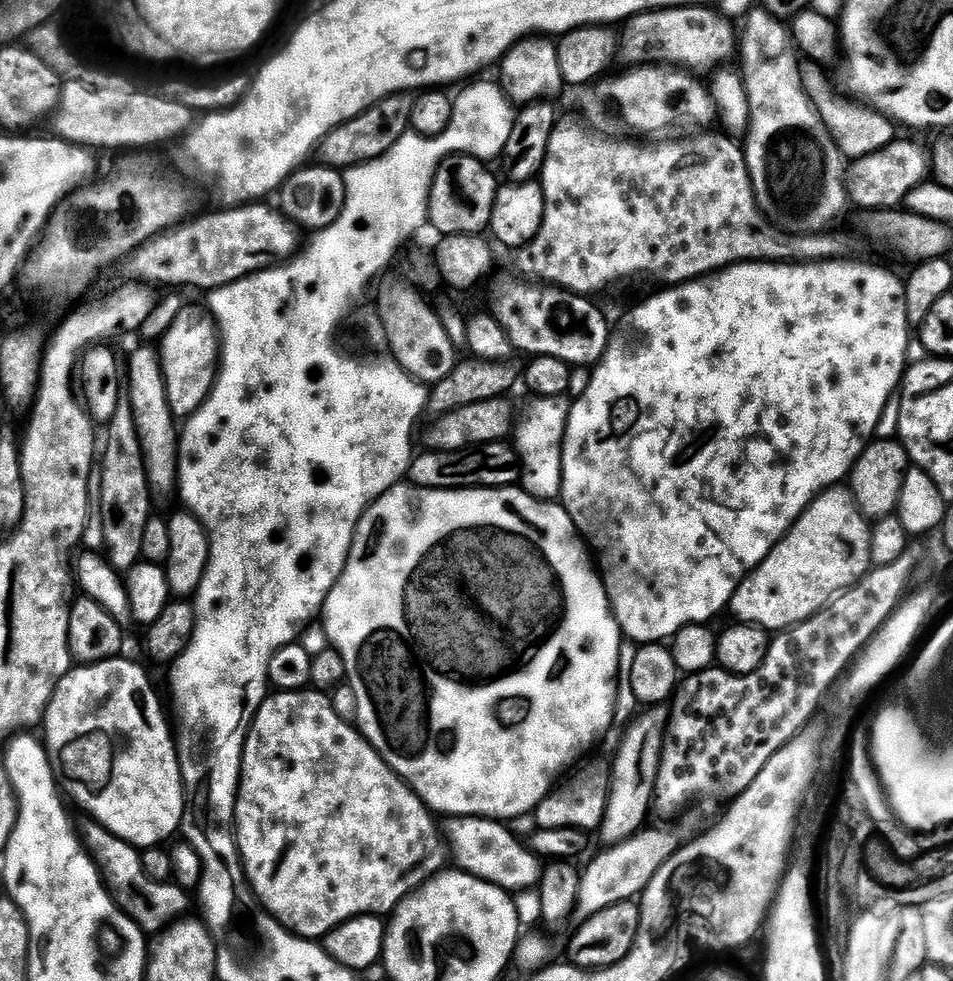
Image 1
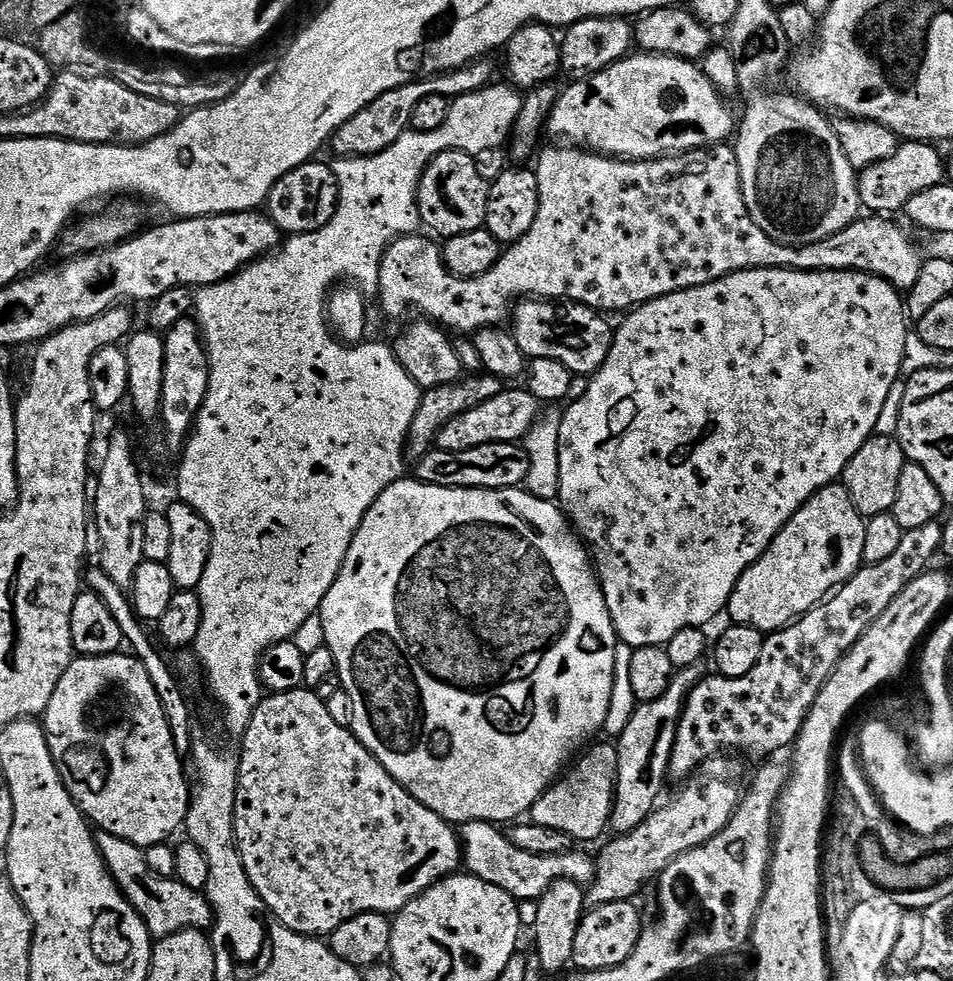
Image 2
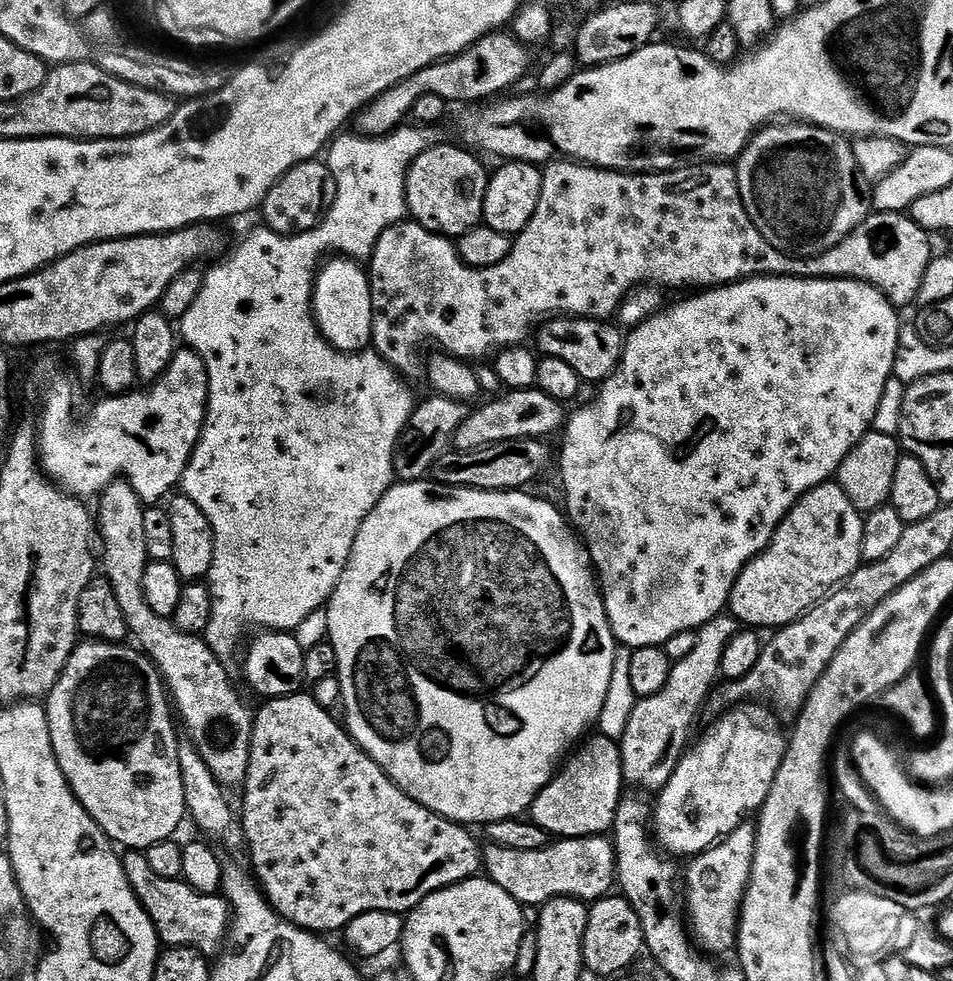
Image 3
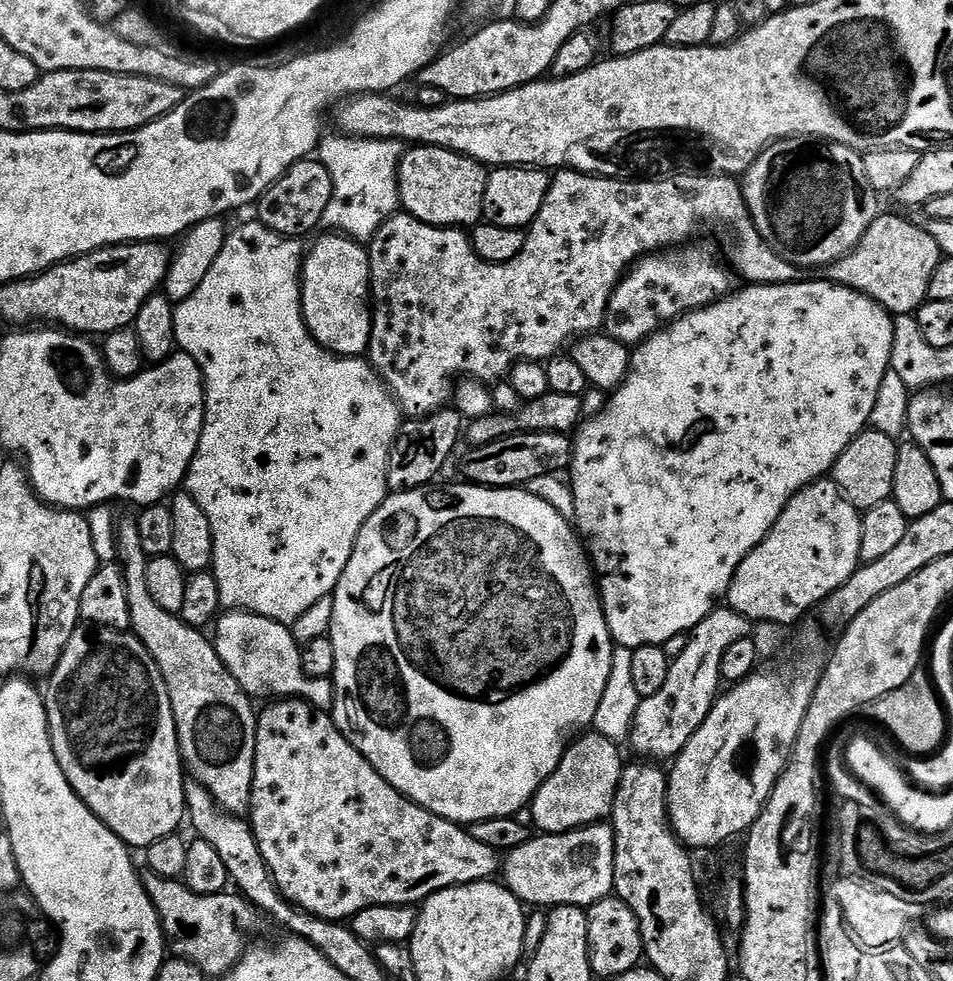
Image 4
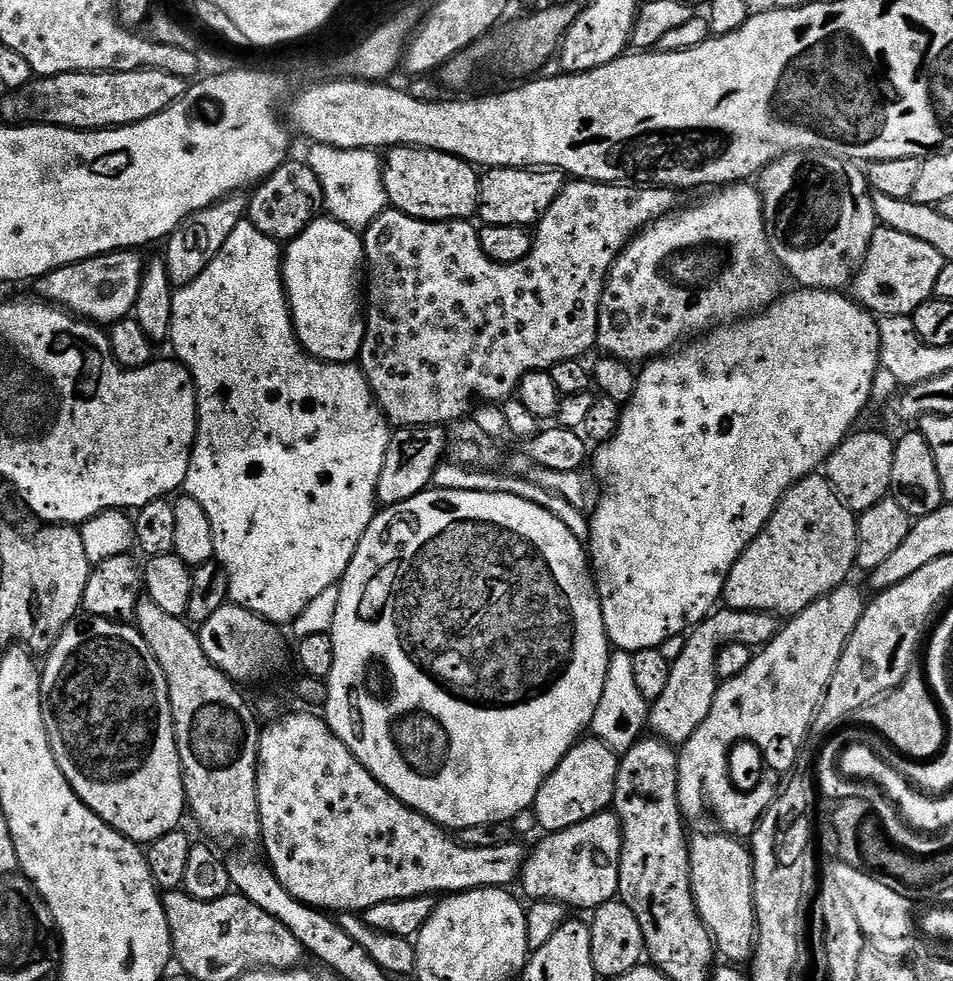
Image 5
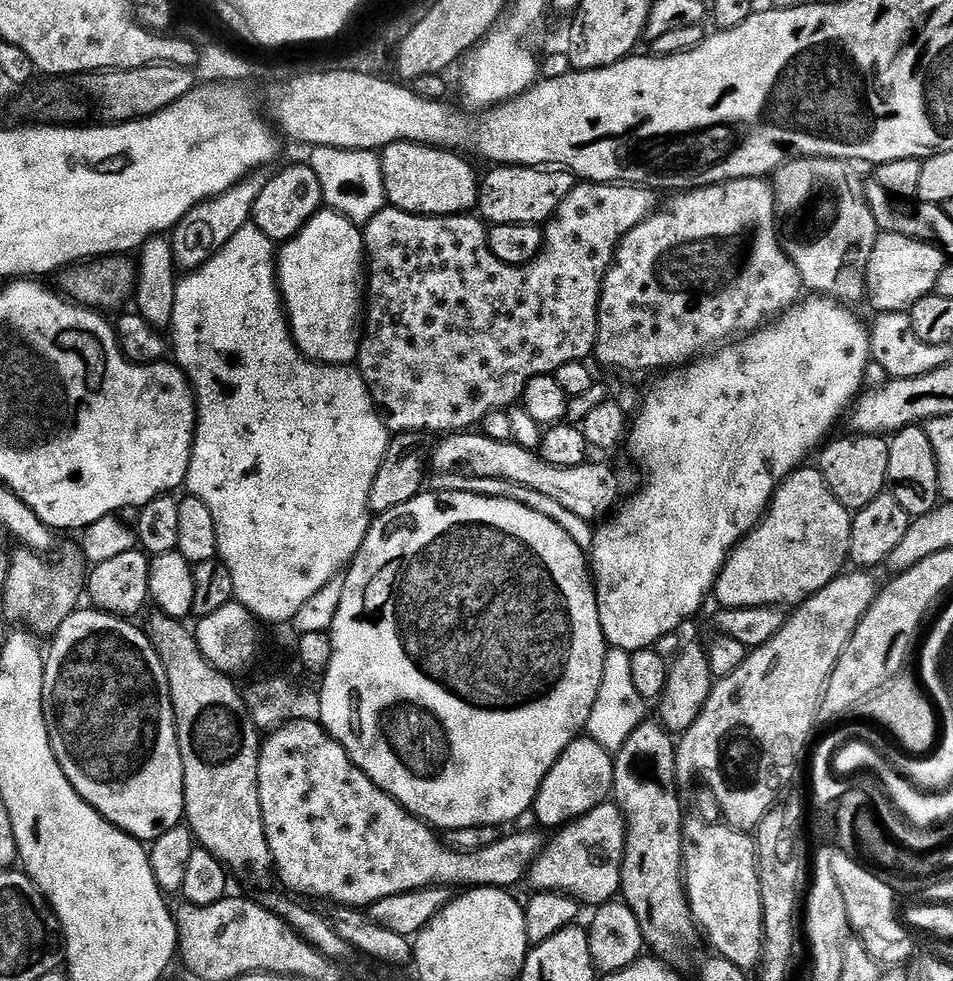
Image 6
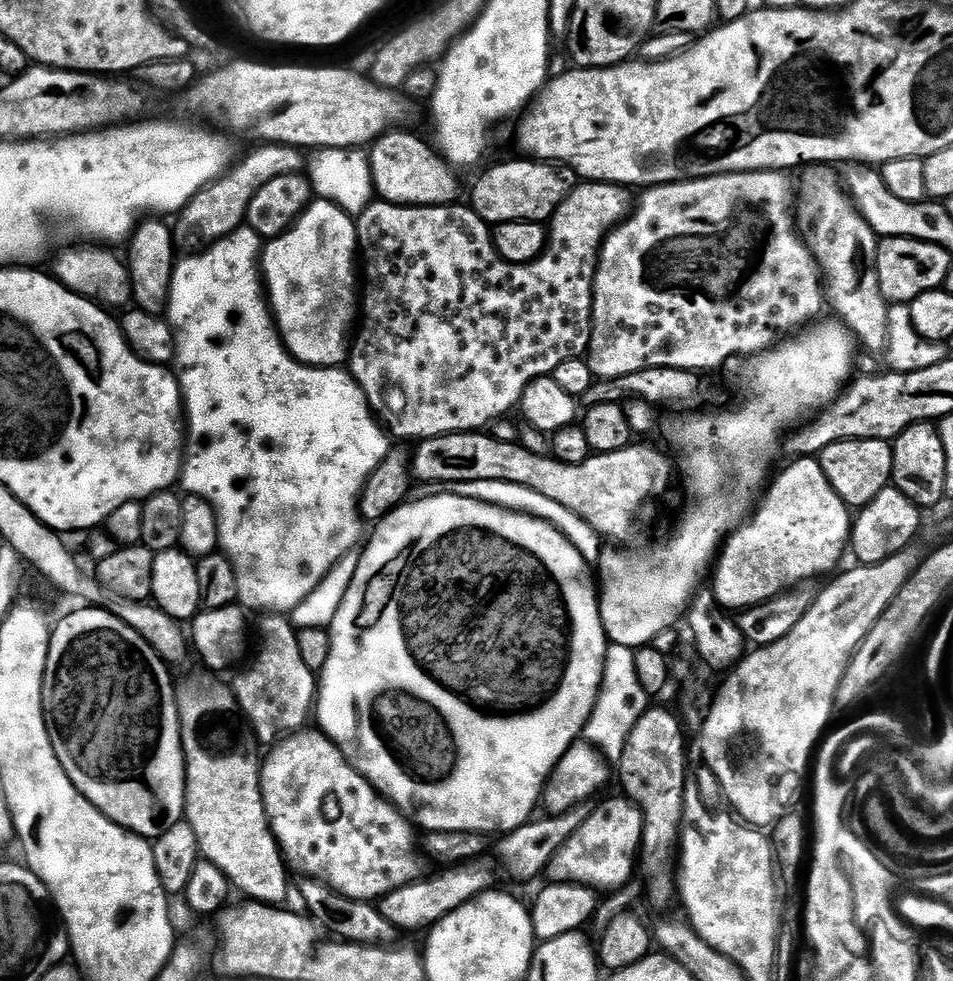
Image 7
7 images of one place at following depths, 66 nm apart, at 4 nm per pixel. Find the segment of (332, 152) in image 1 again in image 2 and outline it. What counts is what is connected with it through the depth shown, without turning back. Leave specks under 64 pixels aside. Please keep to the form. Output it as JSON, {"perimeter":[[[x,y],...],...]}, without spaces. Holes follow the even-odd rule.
{"perimeter":[[[481,58],[473,60],[466,68],[455,68],[453,72],[446,72],[438,76],[429,76],[423,80],[411,80],[408,84],[398,86],[394,90],[386,90],[386,94],[378,94],[374,102],[370,102],[354,118],[350,118],[341,128],[336,131],[330,141],[330,148],[333,148],[340,158],[350,156],[373,156],[398,142],[402,134],[409,131],[414,118],[414,106],[422,102],[422,98],[431,96],[446,96],[455,98],[465,96],[471,92],[477,92],[487,88],[493,83],[491,59]]]}

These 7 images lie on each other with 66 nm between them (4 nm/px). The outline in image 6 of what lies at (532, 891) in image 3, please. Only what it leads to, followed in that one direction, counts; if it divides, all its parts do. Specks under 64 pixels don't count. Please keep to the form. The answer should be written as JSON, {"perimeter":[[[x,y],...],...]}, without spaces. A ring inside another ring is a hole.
{"perimeter":[[[605,802],[590,810],[580,819],[564,826],[556,835],[556,841],[549,843],[539,859],[532,864],[530,881],[533,889],[542,892],[563,892],[575,896],[578,900],[591,906],[607,904],[613,899],[612,895],[620,892],[620,878],[624,875],[624,854],[628,847],[629,825],[625,813],[620,811],[619,804]]]}

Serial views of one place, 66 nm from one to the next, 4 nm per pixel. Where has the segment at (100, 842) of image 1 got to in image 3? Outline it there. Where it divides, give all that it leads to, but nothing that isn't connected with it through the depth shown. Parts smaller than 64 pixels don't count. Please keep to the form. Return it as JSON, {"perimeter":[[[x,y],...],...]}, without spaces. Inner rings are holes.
{"perimeter":[[[125,851],[122,859],[126,878],[140,899],[140,905],[152,919],[161,945],[168,948],[195,948],[205,958],[215,957],[221,951],[230,931],[230,909],[223,895],[204,896],[201,892],[195,892],[183,879],[158,878],[158,874],[150,870],[150,862],[146,862],[143,851]]]}

